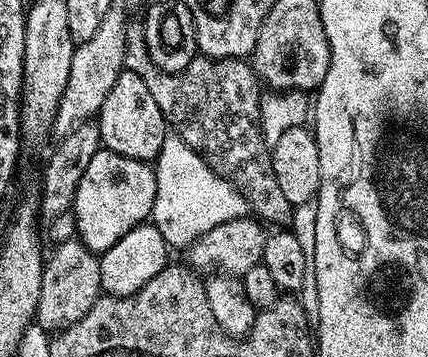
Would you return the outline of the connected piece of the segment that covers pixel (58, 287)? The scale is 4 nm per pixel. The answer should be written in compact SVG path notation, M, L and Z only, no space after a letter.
M78 237L66 239L54 252L49 252L42 269L40 281L40 297L38 298L38 314L36 323L39 323L49 333L57 333L63 327L70 327L103 294L101 287L101 261L95 252L82 243Z

